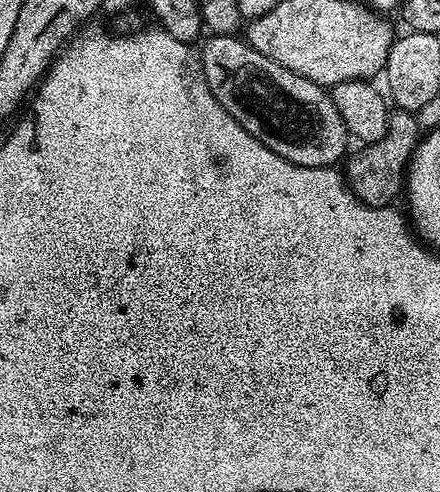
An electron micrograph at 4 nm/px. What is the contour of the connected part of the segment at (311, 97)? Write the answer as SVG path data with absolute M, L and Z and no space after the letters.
M214 34L207 39L209 42L205 44L204 50L199 51L200 68L202 77L206 80L208 91L214 92L216 103L222 104L225 115L234 120L238 120L239 126L246 128L246 132L250 132L250 136L254 136L262 144L266 144L266 148L270 148L270 152L278 152L278 156L282 156L286 160L290 160L299 166L330 166L335 167L336 161L340 157L345 157L344 149L350 143L350 135L346 124L342 120L342 116L338 116L338 108L334 108L334 100L331 93L325 87L314 84L306 76L298 76L298 72L290 72L290 68L282 68L282 64L278 64L274 60L270 60L266 56L262 56L262 52L254 49L248 41L236 34Z

